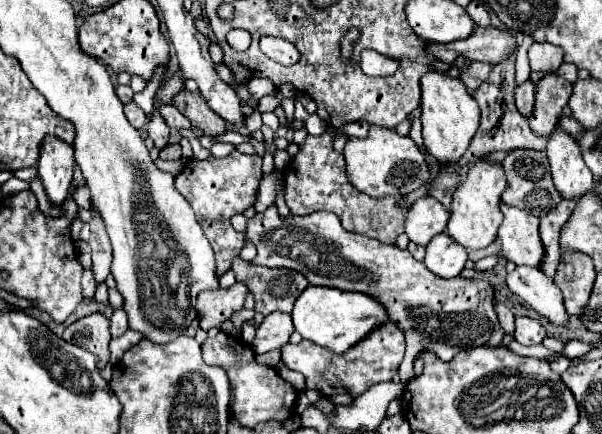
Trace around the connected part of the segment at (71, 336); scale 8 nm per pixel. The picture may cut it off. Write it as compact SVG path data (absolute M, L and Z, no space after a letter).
M98 312L98 314L90 314L76 320L64 330L62 338L78 348L92 352L98 358L100 370L106 366L108 356L110 356L108 342L112 336L110 336L110 320L104 314Z

